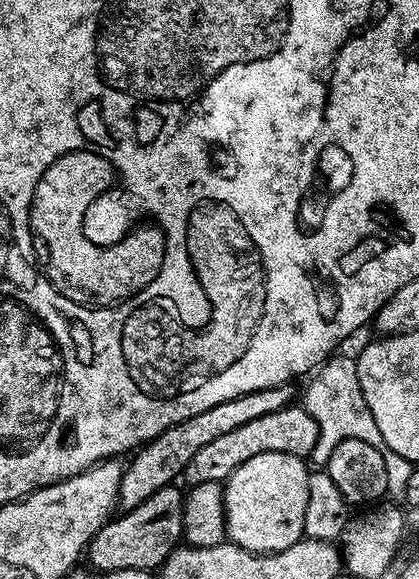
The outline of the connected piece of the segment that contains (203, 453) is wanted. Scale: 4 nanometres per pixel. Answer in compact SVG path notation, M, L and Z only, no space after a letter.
M290 406L283 410L275 410L271 414L263 414L263 418L255 418L255 422L247 422L228 434L222 434L215 438L208 446L203 446L187 462L183 473L186 485L192 486L199 482L224 482L229 475L247 458L255 458L255 454L267 454L268 452L282 452L302 458L308 457L309 451L315 446L315 438L319 436L319 428L315 418L307 414L304 406Z

